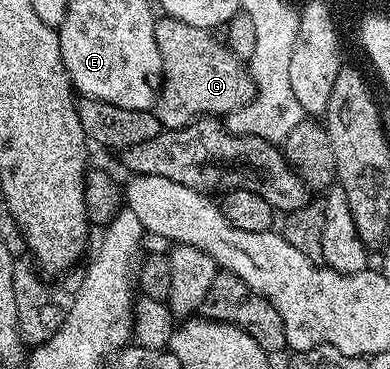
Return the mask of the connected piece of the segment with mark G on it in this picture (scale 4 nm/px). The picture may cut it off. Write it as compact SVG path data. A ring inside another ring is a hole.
M159 17L154 24L156 32L156 48L160 48L162 76L160 93L153 109L154 115L160 120L163 130L178 130L187 126L195 118L203 116L229 116L241 106L247 106L254 99L254 77L249 69L244 68L243 59L237 58L225 41L218 42L211 31L192 28L192 24L176 22L172 18Z

